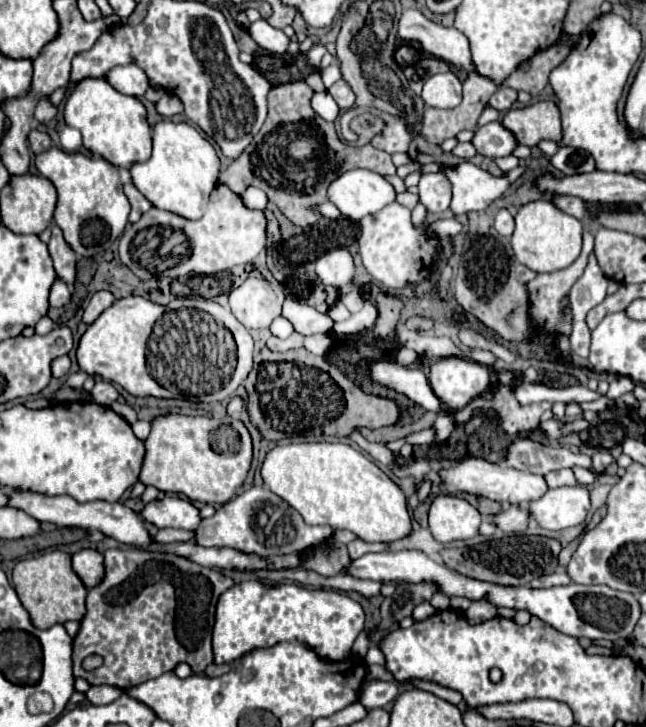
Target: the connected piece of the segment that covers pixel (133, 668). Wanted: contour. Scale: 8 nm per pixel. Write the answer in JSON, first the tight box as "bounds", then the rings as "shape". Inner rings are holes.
{"bounds":[74,548,234,690],"shape":[[[138,548],[128,550],[106,550],[106,576],[102,584],[88,590],[86,596],[86,616],[80,622],[80,630],[74,638],[74,676],[84,678],[90,684],[108,684],[122,690],[138,686],[146,680],[158,678],[164,672],[174,670],[180,662],[190,664],[196,674],[202,674],[212,658],[212,626],[214,610],[220,594],[234,586],[230,576],[224,576],[220,570],[204,568],[186,558],[172,554],[152,554]],[[88,654],[100,654],[104,664],[94,672],[82,668],[82,660]]]}

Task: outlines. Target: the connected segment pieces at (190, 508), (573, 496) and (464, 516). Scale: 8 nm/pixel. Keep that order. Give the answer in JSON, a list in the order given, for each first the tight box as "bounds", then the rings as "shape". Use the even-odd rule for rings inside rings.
[{"bounds":[140,496,200,530],"shape":[[[164,496],[160,500],[154,500],[146,504],[140,514],[156,528],[196,530],[196,526],[200,524],[198,508],[190,500],[180,496]]]},{"bounds":[528,486,590,530],"shape":[[[584,486],[548,490],[542,498],[528,502],[530,518],[548,530],[562,530],[586,520],[590,510],[590,494]]]},{"bounds":[428,494,480,542],"shape":[[[438,494],[430,502],[428,528],[438,542],[474,538],[480,526],[480,512],[464,498]]]}]

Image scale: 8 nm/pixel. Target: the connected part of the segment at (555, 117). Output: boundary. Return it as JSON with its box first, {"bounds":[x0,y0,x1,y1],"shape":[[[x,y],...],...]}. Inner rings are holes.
{"bounds":[502,100,562,146],"shape":[[[542,100],[526,108],[508,110],[502,124],[516,134],[516,140],[524,146],[536,146],[540,140],[562,142],[560,110],[554,102]]]}

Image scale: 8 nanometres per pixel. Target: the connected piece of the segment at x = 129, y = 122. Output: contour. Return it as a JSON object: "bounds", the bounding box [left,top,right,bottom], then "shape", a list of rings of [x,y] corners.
{"bounds":[64,78,152,168],"shape":[[[104,78],[78,82],[64,106],[64,120],[68,126],[82,132],[84,148],[102,156],[118,168],[130,168],[136,162],[146,162],[152,154],[152,136],[146,122],[146,108],[134,96],[116,92]]]}

